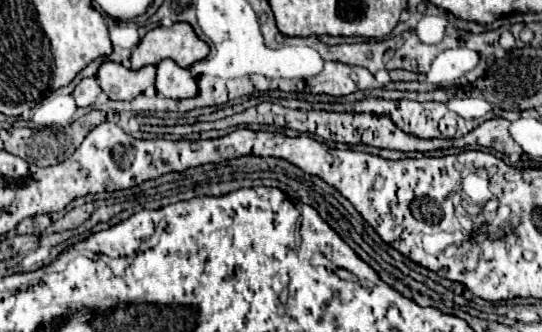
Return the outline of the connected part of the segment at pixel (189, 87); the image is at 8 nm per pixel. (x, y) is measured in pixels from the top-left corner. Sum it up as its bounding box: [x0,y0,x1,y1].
[156,60,198,98]

